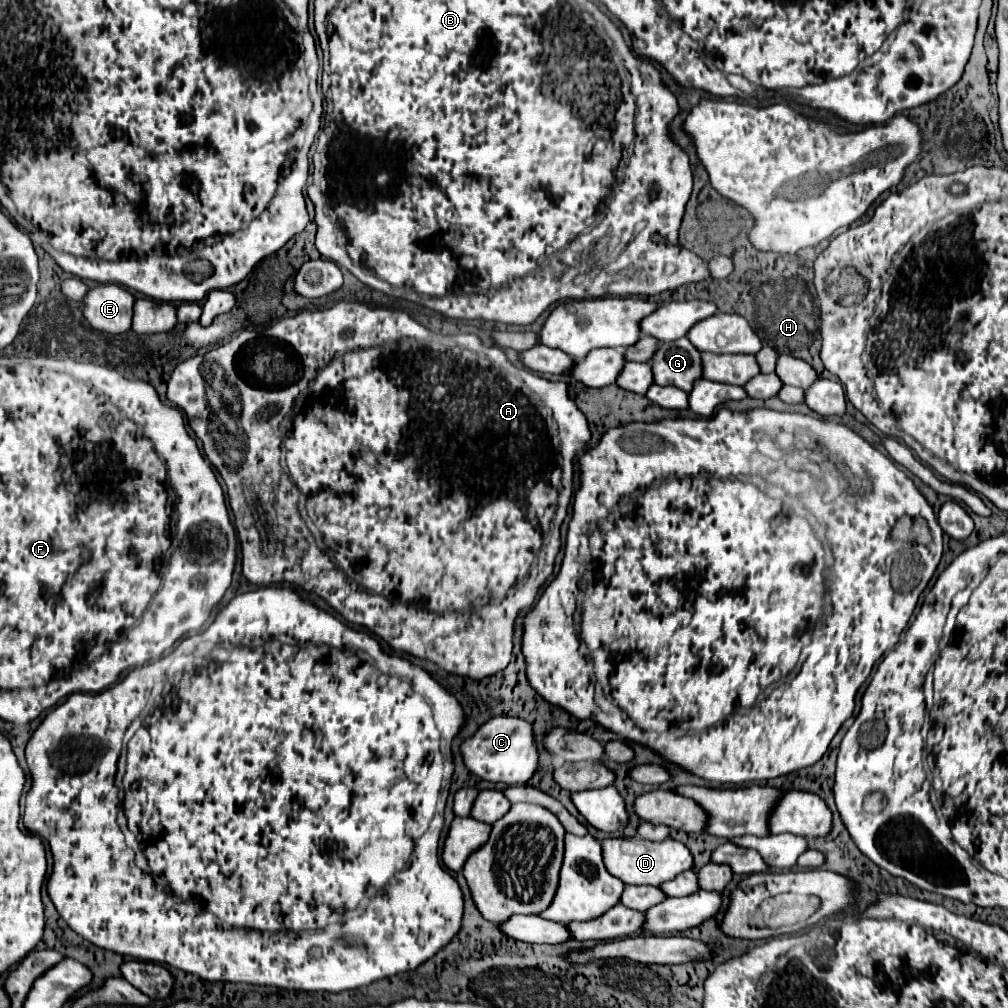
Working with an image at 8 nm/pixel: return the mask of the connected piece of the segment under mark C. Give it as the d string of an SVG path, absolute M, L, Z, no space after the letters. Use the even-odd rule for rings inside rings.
M514 716L490 718L474 732L472 738L462 742L460 752L466 768L488 782L504 782L504 784L528 782L538 768L538 750L534 746L532 726L526 720Z

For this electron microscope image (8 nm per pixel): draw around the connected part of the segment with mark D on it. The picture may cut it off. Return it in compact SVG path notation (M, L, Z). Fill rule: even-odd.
M612 836L612 838L604 838L600 844L604 852L604 866L608 868L608 872L630 886L642 886L642 884L660 886L662 882L672 880L680 872L692 868L690 850L684 848L682 842L672 838L666 838L662 842L650 842L640 836L634 836L634 838Z

